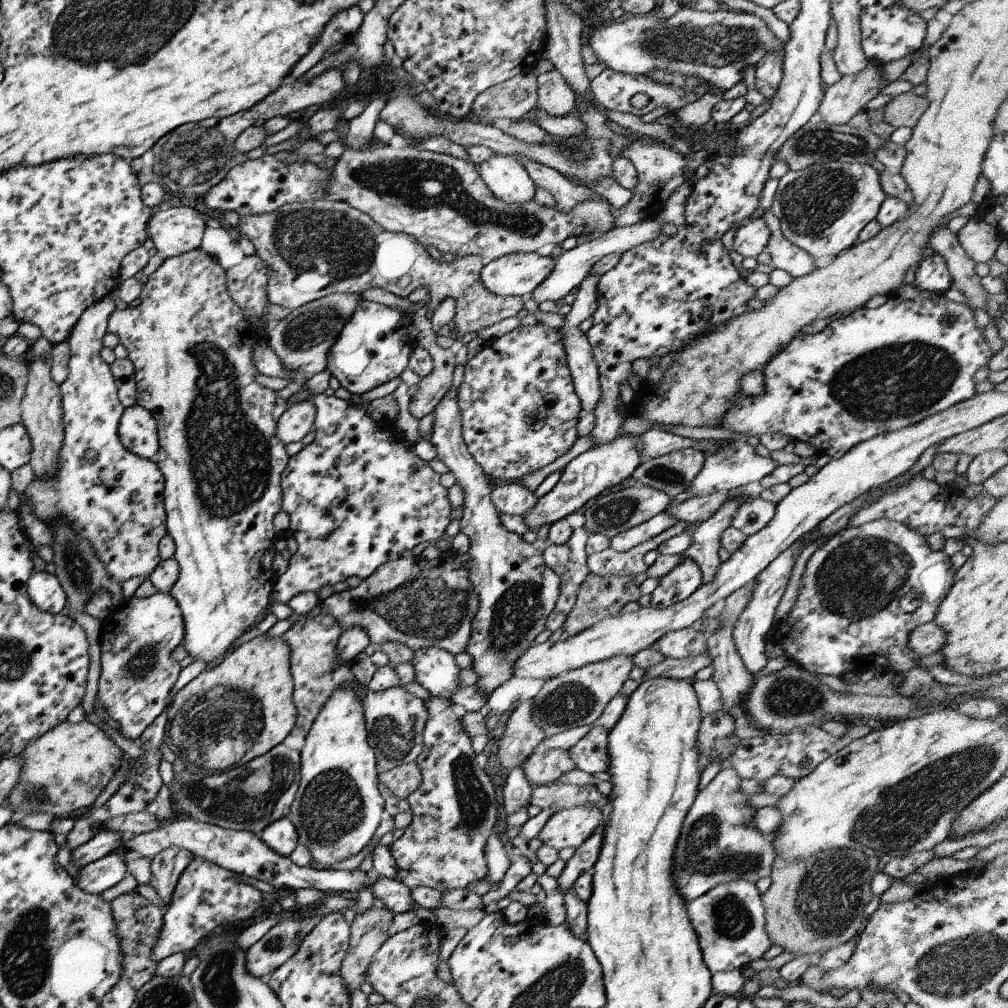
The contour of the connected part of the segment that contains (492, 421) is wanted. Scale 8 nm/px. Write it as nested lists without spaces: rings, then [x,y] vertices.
[[[542,323],[516,327],[489,340],[463,365],[462,380],[456,391],[462,439],[472,459],[491,479],[519,480],[520,476],[565,454],[578,437],[576,422],[580,408],[566,363],[562,334]]]

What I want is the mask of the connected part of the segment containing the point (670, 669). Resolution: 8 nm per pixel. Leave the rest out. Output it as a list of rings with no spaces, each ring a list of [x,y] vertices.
[[[708,651],[701,653],[694,657],[687,657],[682,659],[663,659],[661,662],[646,668],[645,679],[655,677],[665,677],[672,679],[686,679],[693,677],[695,672],[699,672],[701,668],[709,665],[712,661]]]

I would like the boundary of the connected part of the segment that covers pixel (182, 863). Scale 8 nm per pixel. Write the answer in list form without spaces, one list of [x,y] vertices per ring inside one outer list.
[[[176,846],[164,848],[150,858],[149,885],[161,898],[164,907],[169,902],[179,875],[192,860],[190,852]]]

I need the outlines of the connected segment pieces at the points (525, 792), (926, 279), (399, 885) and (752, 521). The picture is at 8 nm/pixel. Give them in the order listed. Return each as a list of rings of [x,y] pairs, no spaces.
[[[523,766],[512,768],[502,787],[503,808],[507,815],[517,812],[519,808],[527,808],[530,804],[532,786],[523,774]]]
[[[934,252],[930,257],[918,262],[915,287],[929,292],[944,293],[950,288],[950,281],[950,274],[940,254]]]
[[[377,875],[370,884],[372,896],[379,898],[382,904],[394,913],[411,910],[414,900],[411,898],[410,889],[397,879],[388,879]]]
[[[755,495],[753,499],[737,507],[730,525],[747,537],[761,530],[771,520],[775,510],[775,503],[764,501],[760,496]]]

